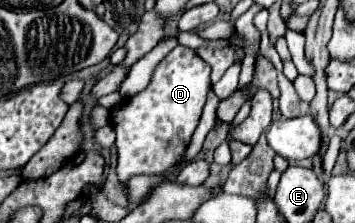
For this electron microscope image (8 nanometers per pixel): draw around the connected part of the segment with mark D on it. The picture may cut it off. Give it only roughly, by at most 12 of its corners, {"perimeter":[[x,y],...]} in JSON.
{"perimeter":[[178,45],[110,117],[118,179],[184,163],[210,67]]}

